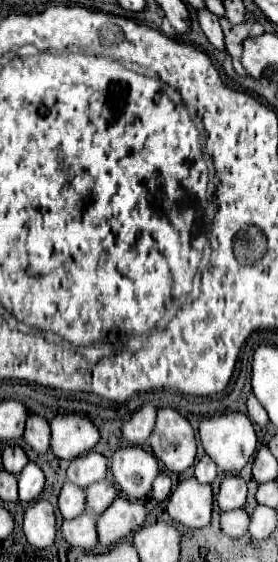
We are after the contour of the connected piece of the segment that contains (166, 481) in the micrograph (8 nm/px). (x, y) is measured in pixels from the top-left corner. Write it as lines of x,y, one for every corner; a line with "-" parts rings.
161,472
161,474
155,478
155,482
153,482
151,498
157,500
157,502
163,502
163,500
167,500
169,492
171,492
171,478
169,478
167,472

